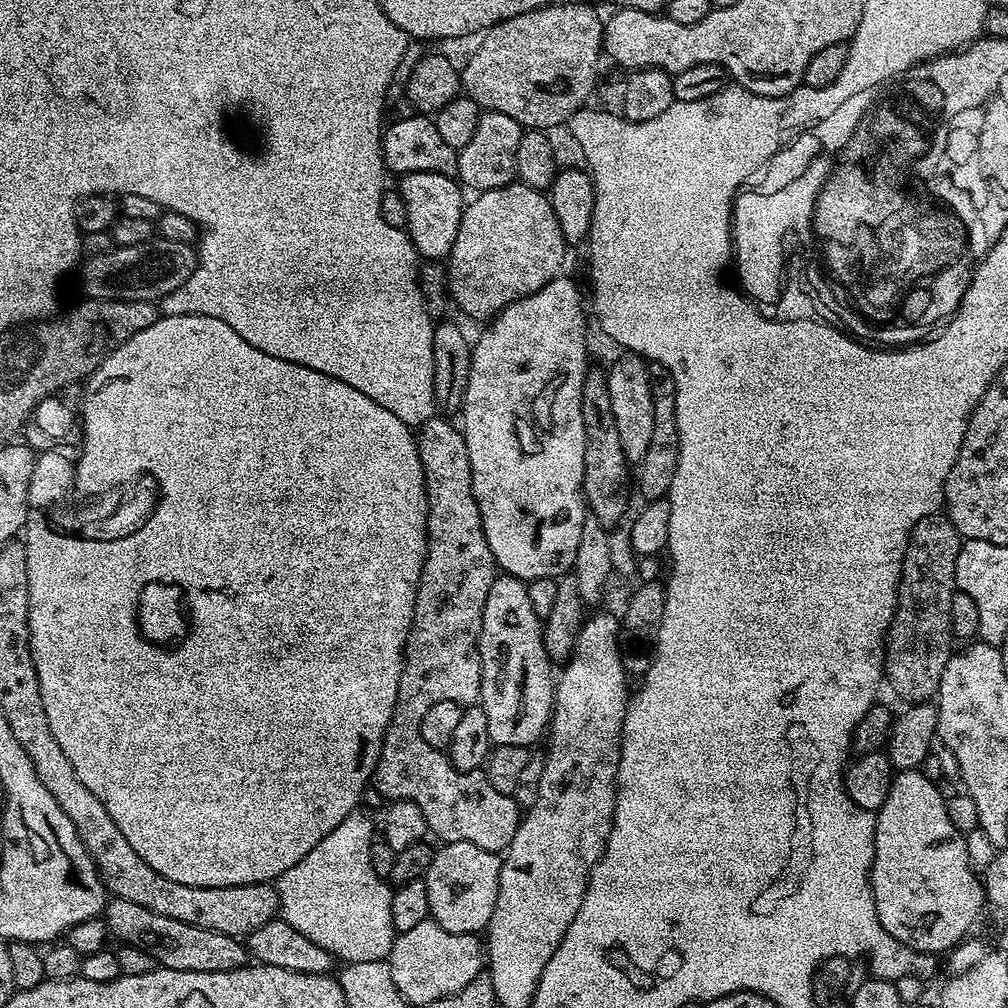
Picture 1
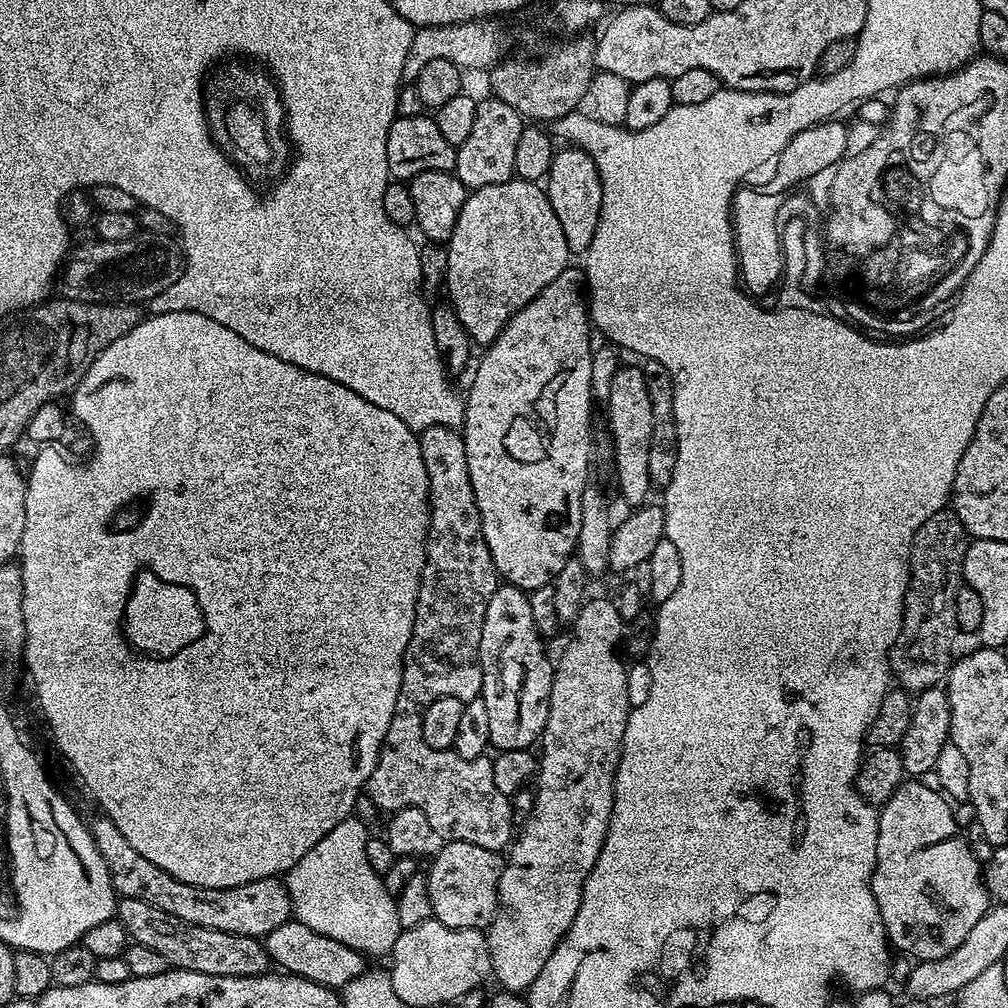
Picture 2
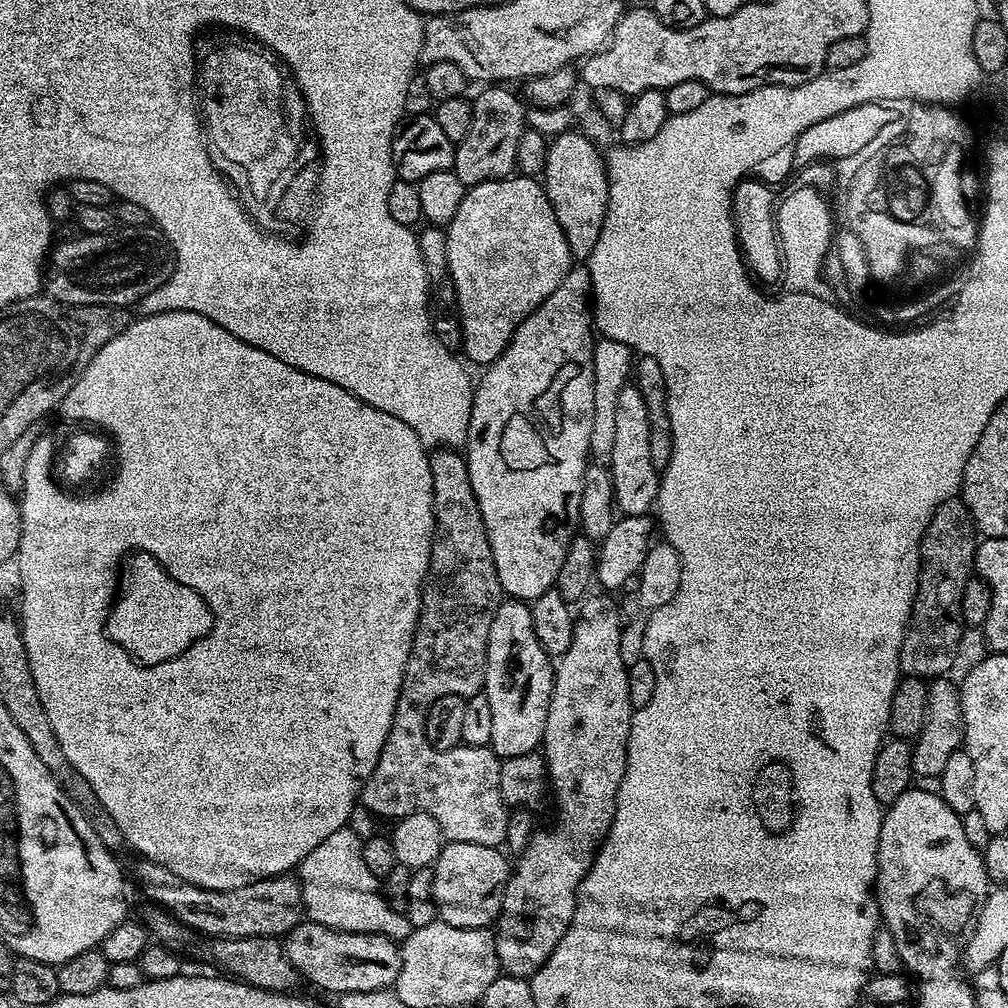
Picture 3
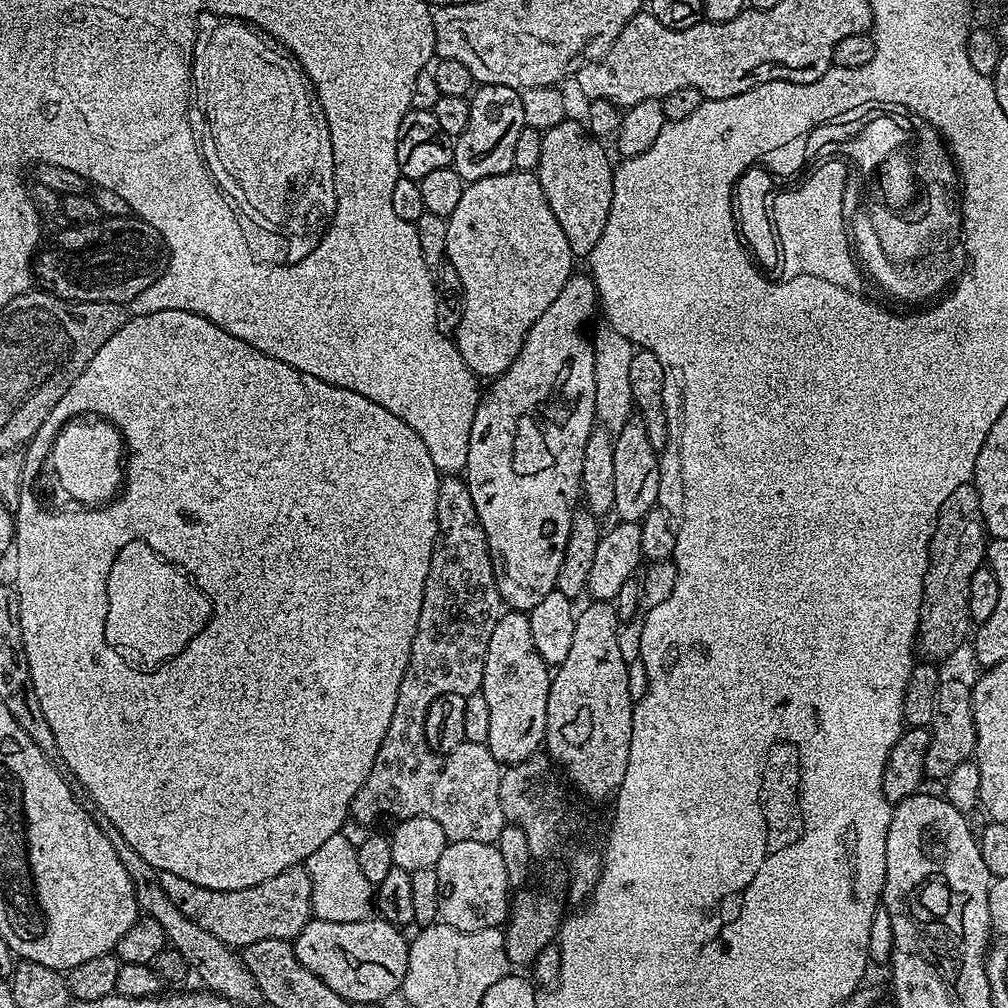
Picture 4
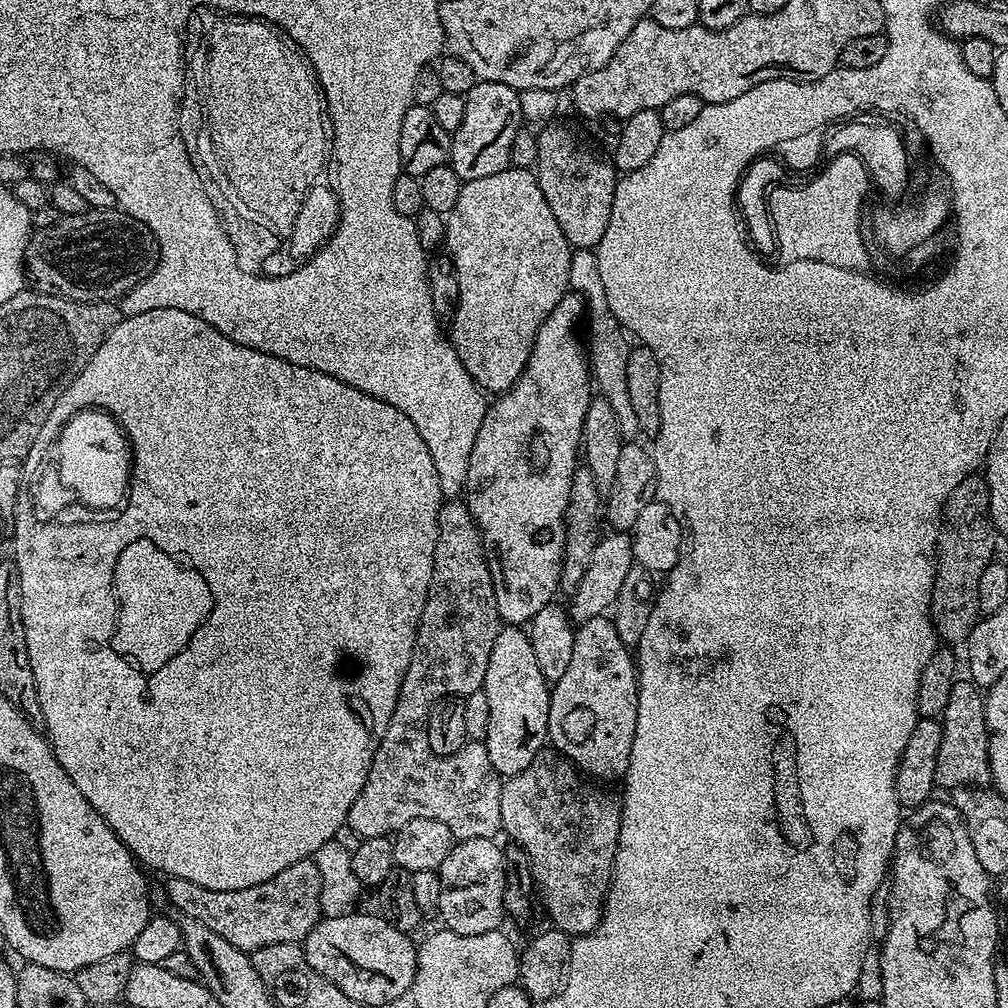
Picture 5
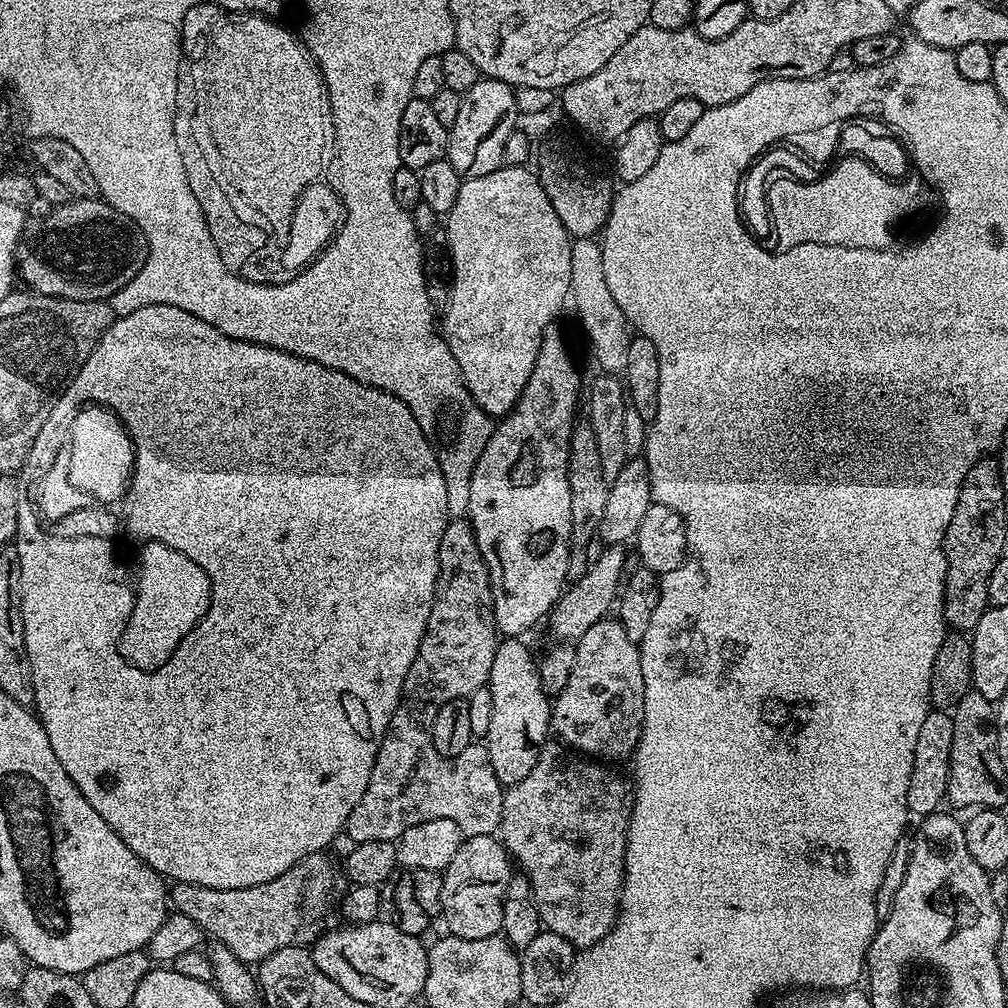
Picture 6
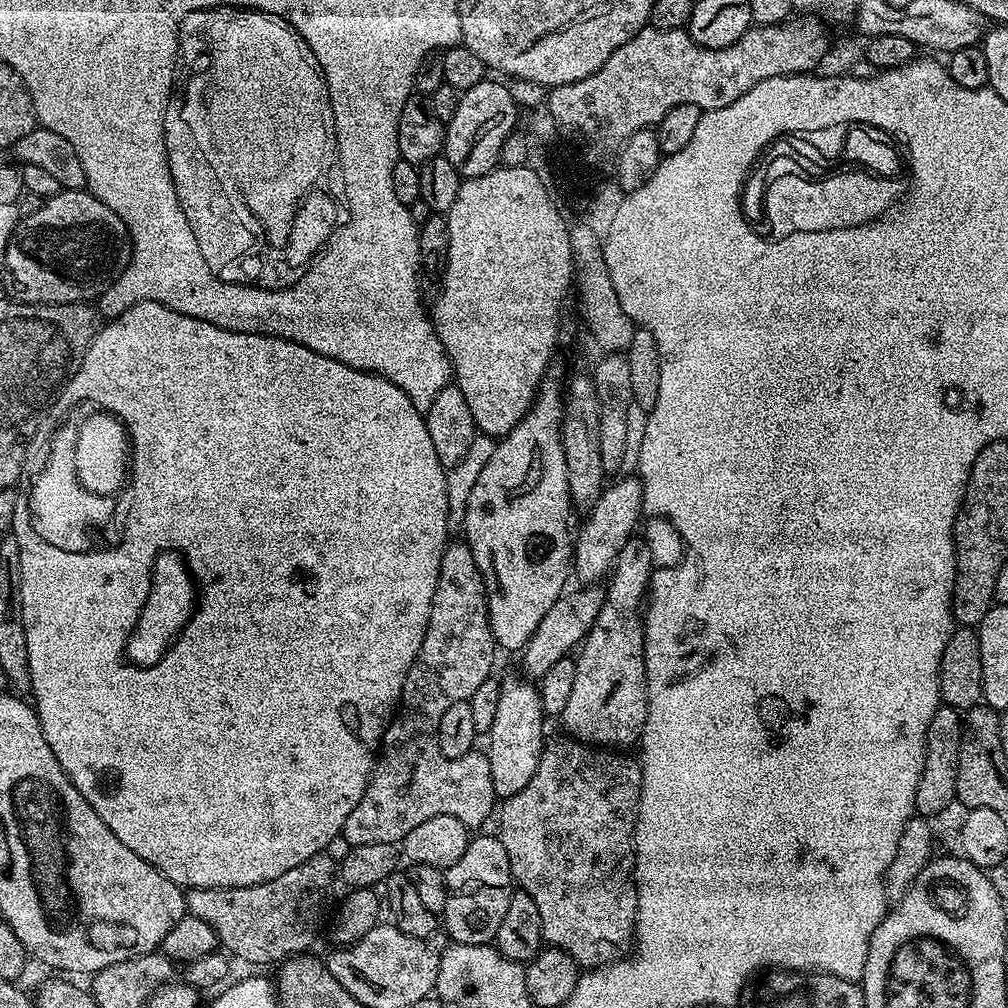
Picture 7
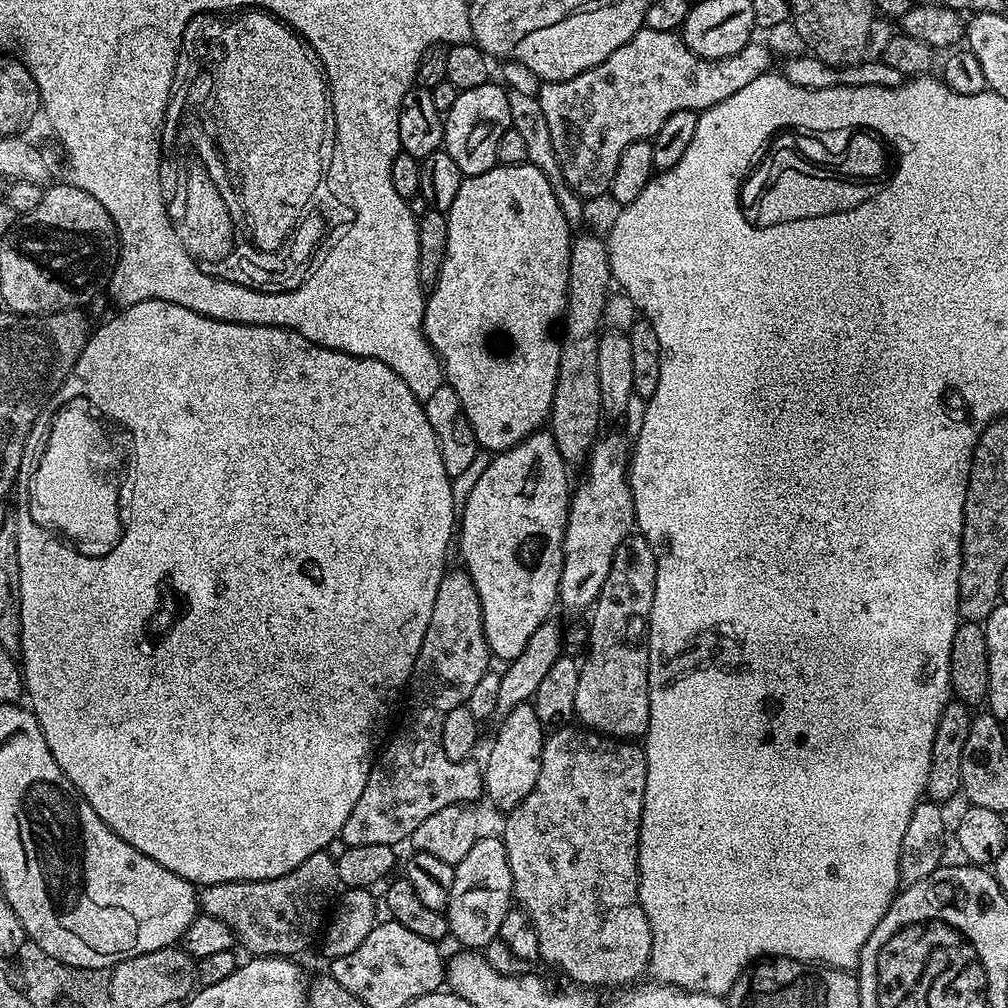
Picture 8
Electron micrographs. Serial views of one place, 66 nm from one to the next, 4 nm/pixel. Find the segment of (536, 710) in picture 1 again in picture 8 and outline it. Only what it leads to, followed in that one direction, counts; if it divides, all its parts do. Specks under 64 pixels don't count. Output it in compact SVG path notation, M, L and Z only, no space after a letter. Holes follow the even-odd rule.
M531 703L517 705L501 720L504 721L501 722L500 729L496 732L496 741L493 742L492 749L488 752L488 765L485 763L482 771L484 774L484 796L487 799L492 799L493 806L501 808L501 813L507 814L524 801L526 794L530 794L530 790L534 790L534 782L538 782L540 751L544 748L546 728L541 724L535 707Z

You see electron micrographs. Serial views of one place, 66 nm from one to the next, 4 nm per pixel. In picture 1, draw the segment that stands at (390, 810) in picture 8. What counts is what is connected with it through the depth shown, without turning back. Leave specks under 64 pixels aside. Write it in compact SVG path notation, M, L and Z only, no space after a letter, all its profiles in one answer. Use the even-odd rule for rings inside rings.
M437 414L431 420L427 420L425 424L419 425L418 431L415 433L416 453L422 462L422 470L424 471L424 485L426 486L426 494L428 495L428 553L424 559L422 566L422 574L420 575L420 585L416 591L416 601L414 602L414 618L412 619L412 629L408 635L408 641L404 647L404 669L400 675L398 682L398 698L394 702L394 710L390 714L390 722L386 734L382 738L382 746L380 747L380 757L376 763L374 773L374 785L381 792L385 801L409 800L414 802L414 806L418 806L418 810L422 810L422 818L426 818L426 826L431 835L436 835L440 842L444 844L453 844L454 842L474 842L474 846L482 846L482 850L490 850L497 854L503 853L505 848L510 846L510 842L514 838L514 834L518 830L522 819L522 809L511 795L507 792L499 792L494 790L494 786L490 786L490 778L487 771L477 770L475 772L463 772L453 766L452 761L441 749L430 746L430 742L426 742L426 738L422 738L422 730L420 723L422 718L426 718L426 710L430 710L430 706L434 706L434 702L442 702L443 700L456 700L460 696L479 697L480 694L480 635L482 634L482 610L486 610L486 594L490 594L490 586L495 582L498 569L496 567L496 559L490 550L490 546L486 542L486 534L482 526L482 514L478 510L478 502L474 498L474 486L472 485L472 471L470 470L470 450L466 450L466 438L463 431L459 427L456 428L443 415Z

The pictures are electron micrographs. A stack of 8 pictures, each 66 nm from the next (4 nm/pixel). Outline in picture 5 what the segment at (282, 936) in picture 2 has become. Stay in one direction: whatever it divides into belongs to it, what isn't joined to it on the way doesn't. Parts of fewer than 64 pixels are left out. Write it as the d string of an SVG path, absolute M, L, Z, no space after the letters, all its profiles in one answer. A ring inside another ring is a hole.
M353 910L342 917L324 916L320 919L302 942L304 957L306 962L310 962L310 966L314 966L314 970L318 970L318 974L322 974L322 978L338 986L338 990L354 998L354 1002L362 1006L392 1004L399 996L407 997L411 993L416 973L417 945L413 944L409 933L390 926L390 922L386 922L383 916L371 916L368 912L360 911Z

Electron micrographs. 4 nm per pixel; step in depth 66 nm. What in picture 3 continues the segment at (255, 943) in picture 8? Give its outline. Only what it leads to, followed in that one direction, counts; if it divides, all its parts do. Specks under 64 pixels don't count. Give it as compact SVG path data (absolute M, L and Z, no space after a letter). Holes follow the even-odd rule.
M137 859L136 876L140 879L140 888L149 896L153 905L159 906L166 912L171 912L185 929L193 933L205 932L205 937L219 938L229 936L237 940L247 936L275 936L283 938L294 925L305 919L303 892L300 881L295 875L271 876L258 882L250 882L246 886L238 886L234 890L206 890L178 878L174 870L166 870L166 866L158 866L153 860Z

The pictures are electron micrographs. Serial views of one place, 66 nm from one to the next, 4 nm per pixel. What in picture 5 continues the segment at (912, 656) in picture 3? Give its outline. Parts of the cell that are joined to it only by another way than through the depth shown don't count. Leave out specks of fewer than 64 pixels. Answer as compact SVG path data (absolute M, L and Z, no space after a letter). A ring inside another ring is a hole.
M973 474L962 478L962 482L954 486L942 513L936 554L936 577L932 591L932 625L936 628L937 637L952 646L956 646L959 640L960 643L967 641L970 630L982 616L978 602L978 582L982 582L982 570L986 570L986 566L993 563L995 556L992 555L996 552L996 540L998 541L996 525L992 523L992 514L988 510L989 502L988 481L983 475Z

